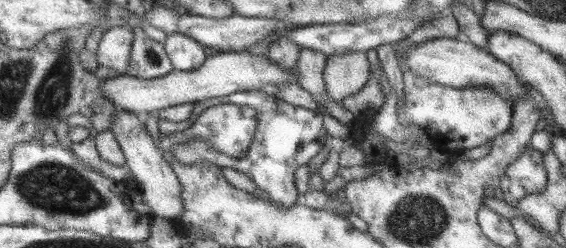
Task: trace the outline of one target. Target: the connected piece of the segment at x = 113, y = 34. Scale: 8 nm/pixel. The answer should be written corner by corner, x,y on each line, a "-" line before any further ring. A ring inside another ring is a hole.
114,26
102,35
97,60
104,67
112,67
120,74
128,74
132,66
132,53
136,41
134,27

